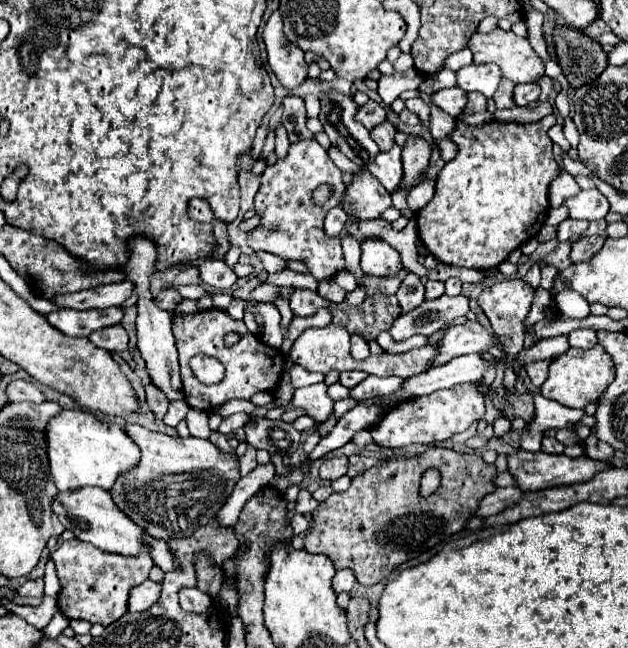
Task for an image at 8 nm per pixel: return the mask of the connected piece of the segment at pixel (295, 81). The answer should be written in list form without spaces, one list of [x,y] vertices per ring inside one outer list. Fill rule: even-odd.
[[[274,11],[272,17],[268,19],[262,37],[268,51],[268,65],[270,71],[276,75],[276,79],[286,89],[294,89],[300,83],[304,83],[308,75],[304,53],[298,49],[298,45],[286,43],[286,37],[282,33],[282,19],[278,11]]]

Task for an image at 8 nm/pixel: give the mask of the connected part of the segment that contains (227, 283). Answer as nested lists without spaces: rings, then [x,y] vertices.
[[[206,261],[200,265],[200,277],[210,283],[211,286],[216,287],[217,290],[225,290],[231,288],[237,281],[237,276],[224,261]]]

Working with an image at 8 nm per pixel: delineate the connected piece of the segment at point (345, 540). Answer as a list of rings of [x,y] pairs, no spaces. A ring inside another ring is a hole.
[[[430,447],[418,457],[410,459],[390,459],[380,465],[370,467],[368,471],[356,475],[352,479],[352,485],[344,493],[332,493],[326,501],[322,501],[314,511],[314,525],[310,533],[304,537],[304,549],[308,553],[324,553],[332,559],[332,565],[340,569],[352,569],[354,577],[360,585],[374,585],[386,579],[398,565],[410,561],[410,557],[416,557],[440,541],[448,539],[450,535],[464,529],[466,521],[474,517],[474,511],[480,503],[480,499],[486,493],[492,493],[496,487],[492,485],[492,479],[496,475],[494,465],[488,465],[482,461],[480,455],[466,455],[456,453],[446,447]],[[426,469],[438,469],[440,471],[440,487],[430,495],[420,495],[420,477]]]

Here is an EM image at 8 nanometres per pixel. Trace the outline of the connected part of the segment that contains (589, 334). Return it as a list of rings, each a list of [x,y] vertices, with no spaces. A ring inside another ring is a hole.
[[[576,329],[570,333],[570,345],[578,349],[592,349],[596,345],[596,333],[592,329]]]

